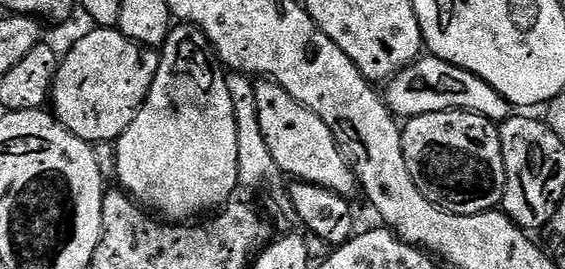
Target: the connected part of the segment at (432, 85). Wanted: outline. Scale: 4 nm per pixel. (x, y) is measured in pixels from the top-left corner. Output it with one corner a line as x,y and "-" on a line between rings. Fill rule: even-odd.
429,53
415,59
399,75
389,80
386,89
387,91
384,91
386,105
398,117
413,117
453,109
475,111
477,115
483,115
485,119
497,120
499,118
500,96
496,93
496,89
492,89
492,85

